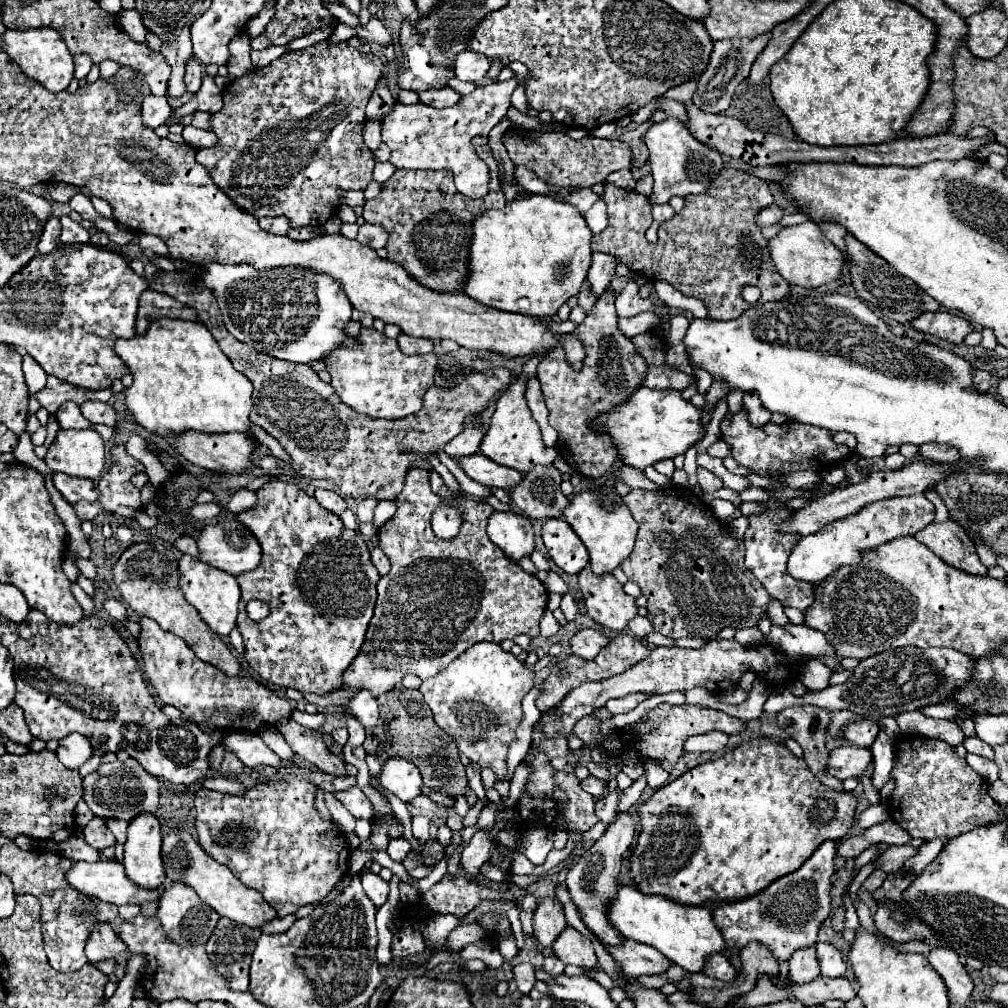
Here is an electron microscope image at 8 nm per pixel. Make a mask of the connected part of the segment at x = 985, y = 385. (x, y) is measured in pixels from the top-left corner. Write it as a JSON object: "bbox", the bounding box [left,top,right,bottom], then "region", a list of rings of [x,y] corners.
{"bbox":[975,371,997,391],"region":[[[975,371],[975,387],[979,387],[979,391],[989,391],[993,385],[997,383],[997,377],[989,371]]]}

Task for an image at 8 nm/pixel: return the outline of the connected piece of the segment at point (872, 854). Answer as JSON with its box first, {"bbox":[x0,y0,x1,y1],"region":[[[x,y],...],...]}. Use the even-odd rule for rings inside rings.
{"bbox":[855,843,879,873],"region":[[[875,843],[875,845],[871,845],[867,851],[863,851],[863,853],[855,859],[855,873],[857,873],[857,869],[861,869],[863,865],[871,863],[871,861],[877,857],[877,853],[879,853],[879,845],[877,845],[877,843]]]}

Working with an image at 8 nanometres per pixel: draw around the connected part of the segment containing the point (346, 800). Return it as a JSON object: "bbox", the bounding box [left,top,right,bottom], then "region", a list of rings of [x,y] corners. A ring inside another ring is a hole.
{"bbox":[335,787,373,821],"region":[[[351,787],[347,791],[335,791],[335,797],[345,805],[345,809],[355,819],[367,819],[367,821],[371,821],[373,807],[371,807],[369,799],[363,795],[363,791],[359,787]]]}

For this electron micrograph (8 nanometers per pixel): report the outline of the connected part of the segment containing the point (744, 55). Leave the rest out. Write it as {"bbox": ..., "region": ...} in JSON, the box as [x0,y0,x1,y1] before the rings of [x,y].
{"bbox":[693,31,771,113],"region":[[[771,31],[761,33],[757,37],[733,37],[733,39],[715,41],[715,47],[713,47],[713,53],[711,53],[711,59],[709,59],[709,67],[699,77],[697,91],[693,95],[693,103],[701,111],[713,111],[713,113],[725,111],[729,107],[729,103],[731,103],[735,87],[749,75],[749,69],[751,69],[753,61],[767,47],[769,39],[771,39]]]}

